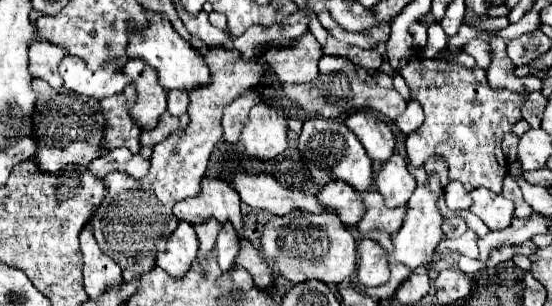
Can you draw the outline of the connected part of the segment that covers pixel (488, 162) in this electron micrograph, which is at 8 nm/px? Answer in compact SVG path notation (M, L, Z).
M414 53L410 57L410 63L400 69L400 75L410 89L410 99L418 101L426 115L424 125L414 131L414 135L406 137L406 151L410 163L414 167L422 167L428 159L442 159L448 163L448 179L460 181L466 191L486 187L494 193L502 193L502 181L508 173L508 161L500 149L500 141L510 131L512 121L520 119L520 105L526 101L526 95L518 95L506 89L490 89L486 81L486 69L482 67L468 69L462 65L448 63L444 59L426 59L422 53Z

